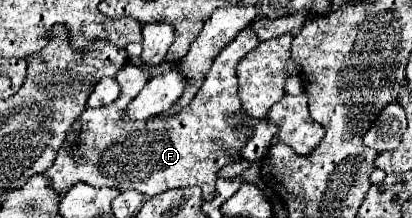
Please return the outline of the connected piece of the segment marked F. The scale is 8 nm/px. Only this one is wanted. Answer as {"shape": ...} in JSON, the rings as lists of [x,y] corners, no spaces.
{"shape":[[[246,27],[216,57],[194,101],[170,119],[166,115],[158,115],[150,121],[122,121],[122,113],[128,103],[148,81],[148,69],[126,63],[118,73],[118,99],[106,107],[86,109],[68,131],[54,165],[46,171],[52,179],[52,189],[64,195],[72,185],[84,181],[92,187],[114,187],[122,191],[138,189],[140,193],[152,197],[168,189],[196,185],[202,189],[204,201],[210,201],[214,197],[218,169],[230,161],[238,161],[238,145],[242,145],[242,139],[240,133],[234,133],[234,129],[226,125],[226,113],[242,113],[236,65],[258,43],[260,39],[256,33]]]}

